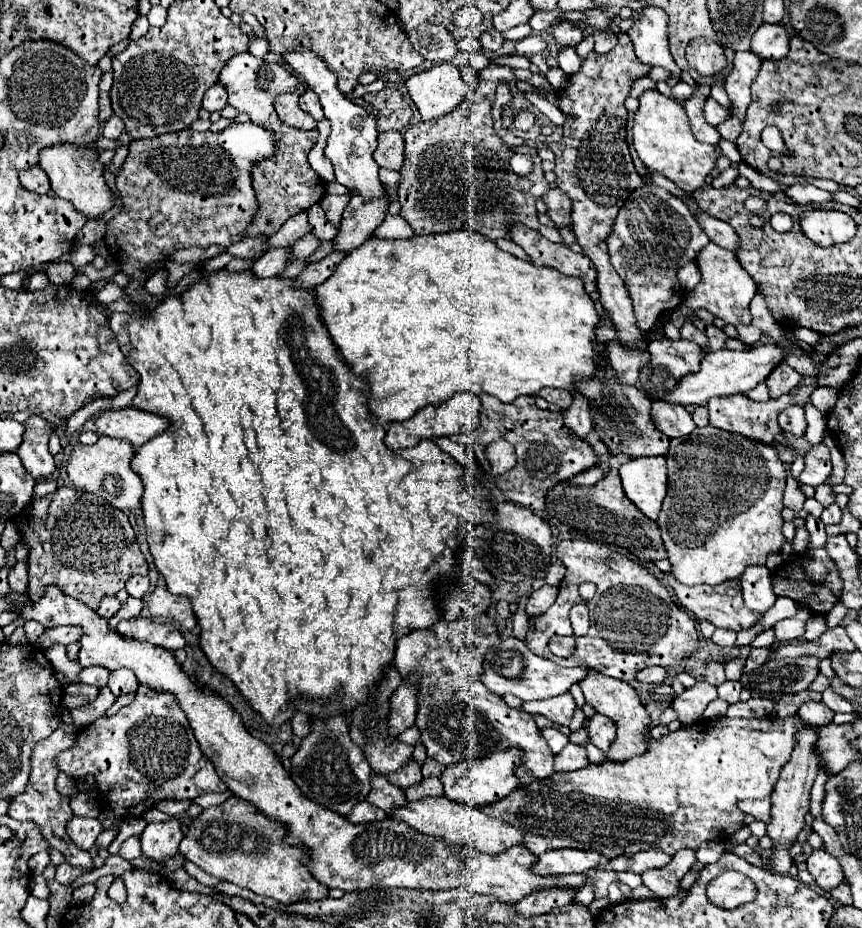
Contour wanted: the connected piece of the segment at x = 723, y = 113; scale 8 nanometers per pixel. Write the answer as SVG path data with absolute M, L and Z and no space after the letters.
M708 98L704 104L704 118L708 124L720 126L722 122L726 122L730 118L730 112L726 108L722 108L714 98Z

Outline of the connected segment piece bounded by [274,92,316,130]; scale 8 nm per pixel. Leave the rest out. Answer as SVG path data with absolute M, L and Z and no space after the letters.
M292 92L278 96L274 100L274 108L276 108L276 114L280 116L280 120L286 122L288 126L294 126L294 128L300 128L300 130L316 128L316 120L300 108L298 96L292 94Z

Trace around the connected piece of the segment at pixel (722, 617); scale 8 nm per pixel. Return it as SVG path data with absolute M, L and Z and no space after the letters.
M664 572L664 578L662 582L666 582L674 592L676 592L676 598L680 602L680 606L694 614L694 618L698 620L708 620L712 622L716 628L728 628L728 630L742 630L742 628L748 628L752 624L756 624L762 614L758 612L750 612L744 602L742 602L742 594L736 590L736 582L734 580L726 580L722 584L716 584L716 586L708 586L708 584L698 584L698 586L686 586L686 584L678 584L676 578L670 578L670 572Z

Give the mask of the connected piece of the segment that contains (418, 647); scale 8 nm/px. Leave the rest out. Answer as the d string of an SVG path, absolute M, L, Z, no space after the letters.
M480 614L474 624L466 620L438 620L434 626L412 630L396 642L394 666L404 680L410 672L420 674L416 726L420 728L420 740L430 758L444 766L452 766L462 760L482 758L496 750L520 746L524 758L516 776L520 784L530 784L536 778L554 774L554 754L538 734L538 726L530 714L506 706L500 696L492 694L482 684L480 674L484 656L490 648L496 648L498 642L498 630L486 614Z

